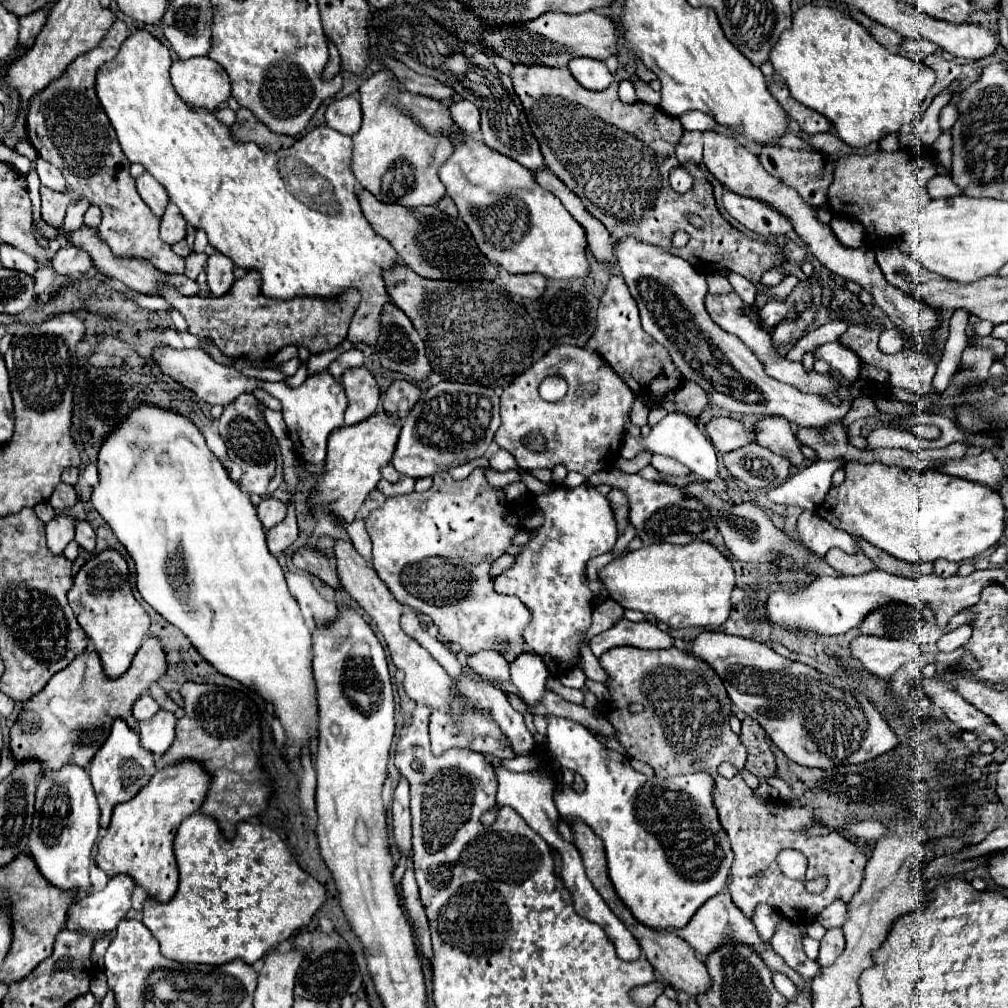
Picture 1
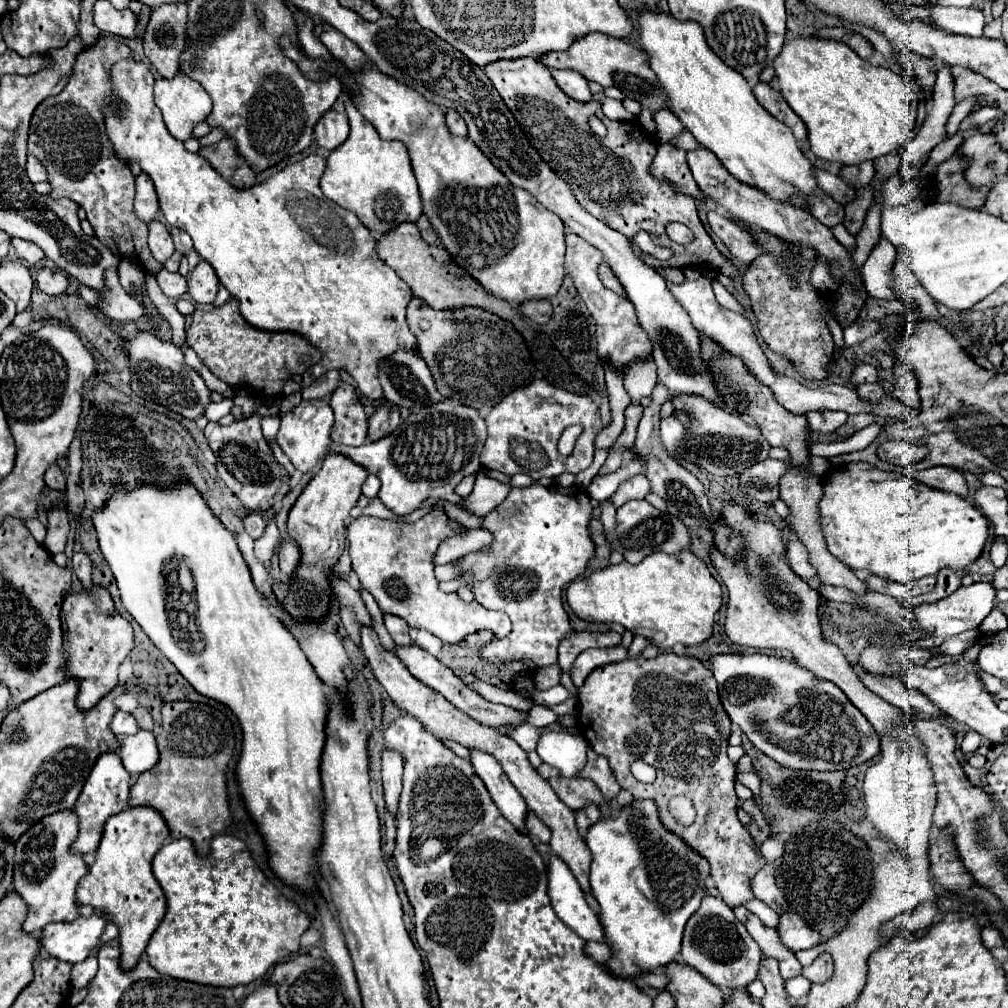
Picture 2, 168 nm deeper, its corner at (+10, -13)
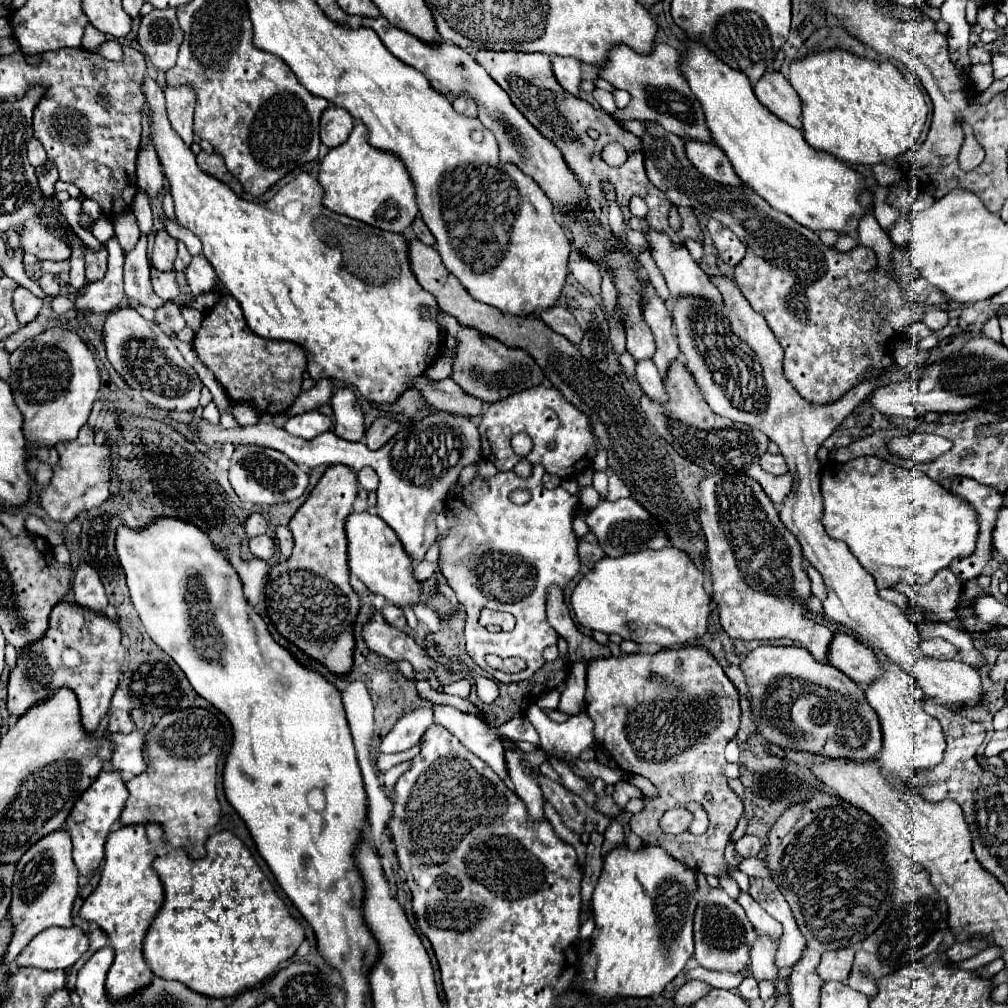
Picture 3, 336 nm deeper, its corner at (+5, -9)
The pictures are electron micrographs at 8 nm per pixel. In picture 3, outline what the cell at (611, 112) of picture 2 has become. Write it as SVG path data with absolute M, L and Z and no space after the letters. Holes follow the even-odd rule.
M594 88L594 92L592 92L592 94L594 94L594 100L600 104L600 108L602 108L604 112L612 114L612 112L616 110L616 104L614 104L614 98L612 98L612 94L610 94L610 92Z

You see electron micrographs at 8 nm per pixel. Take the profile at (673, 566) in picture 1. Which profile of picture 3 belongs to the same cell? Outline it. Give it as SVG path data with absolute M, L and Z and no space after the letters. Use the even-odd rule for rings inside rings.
M666 546L662 550L640 550L622 558L602 558L594 568L578 582L572 592L572 608L578 622L590 630L600 630L604 634L618 634L624 640L636 644L686 644L700 638L706 632L706 620L710 612L710 596L704 592L704 576L698 572L694 562L678 548Z

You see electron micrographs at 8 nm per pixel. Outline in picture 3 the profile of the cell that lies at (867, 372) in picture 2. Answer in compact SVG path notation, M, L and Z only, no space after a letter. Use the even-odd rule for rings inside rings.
M710 276L710 280L720 290L722 304L716 304L714 300L696 298L696 296L678 296L672 306L672 320L676 326L676 338L678 338L680 352L684 354L686 368L694 376L696 386L700 388L708 406L724 418L748 424L750 428L756 428L756 430L762 430L772 442L778 444L782 456L786 458L788 470L794 476L794 486L784 500L784 506L780 510L780 520L798 538L802 552L804 552L804 558L822 574L822 578L826 582L826 588L828 588L828 598L824 600L826 616L832 618L834 622L840 622L840 624L856 630L870 646L882 650L892 662L896 662L908 674L912 674L928 700L938 702L938 704L952 702L952 704L972 708L976 702L980 702L980 690L982 690L978 670L972 668L970 664L960 662L960 660L936 660L936 658L924 656L924 652L920 652L916 626L906 618L906 614L896 604L886 602L878 596L878 588L874 584L874 578L860 566L860 562L852 556L852 552L848 550L848 546L844 542L828 538L828 534L824 532L824 526L820 522L822 496L820 496L820 462L816 458L816 452L822 446L822 442L836 430L836 426L874 390L876 378L858 384L856 388L852 388L848 394L844 394L840 400L836 400L832 404L812 404L812 402L804 400L784 376L784 370L782 370L784 352L782 352L782 346L778 344L776 336L768 328L764 316L752 310L752 306L740 294L734 280L730 280L726 276Z

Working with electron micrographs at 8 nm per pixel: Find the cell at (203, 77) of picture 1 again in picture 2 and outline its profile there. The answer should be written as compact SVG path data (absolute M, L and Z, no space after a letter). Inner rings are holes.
M179 72L175 78L159 78L155 82L155 104L165 116L165 126L177 140L187 140L193 128L203 122L213 102L207 90L187 74Z

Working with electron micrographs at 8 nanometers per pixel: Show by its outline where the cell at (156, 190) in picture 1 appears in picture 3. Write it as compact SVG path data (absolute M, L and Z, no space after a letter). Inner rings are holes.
M146 142L138 148L138 166L136 166L136 182L148 194L148 198L156 198L162 192L162 166L156 156L154 144Z

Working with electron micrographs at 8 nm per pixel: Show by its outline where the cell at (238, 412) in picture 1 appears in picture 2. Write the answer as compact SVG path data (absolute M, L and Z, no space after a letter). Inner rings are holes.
M283 396L275 398L255 398L255 412L249 418L241 418L231 426L221 426L219 422L209 422L205 428L205 438L217 456L219 478L229 486L229 490L241 500L247 510L265 512L273 508L289 492L289 476L285 468L275 460L269 444L261 434L261 418L279 416Z

